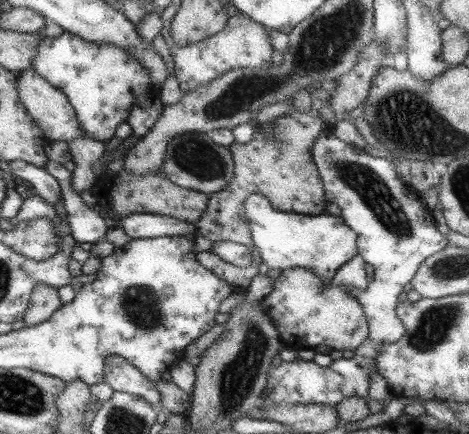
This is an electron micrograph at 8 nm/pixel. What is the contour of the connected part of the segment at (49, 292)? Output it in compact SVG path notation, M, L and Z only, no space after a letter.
M37 283L29 295L23 315L23 325L38 325L46 321L61 306L57 290L49 285Z

